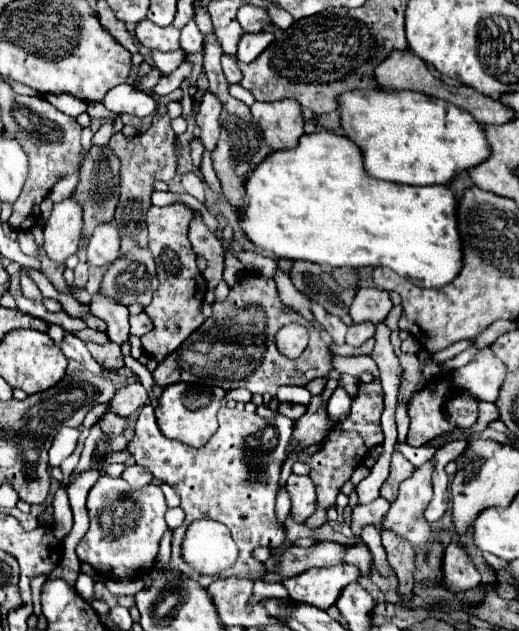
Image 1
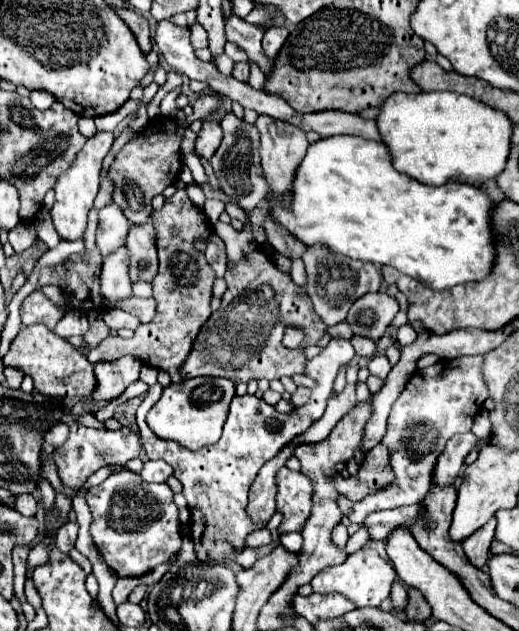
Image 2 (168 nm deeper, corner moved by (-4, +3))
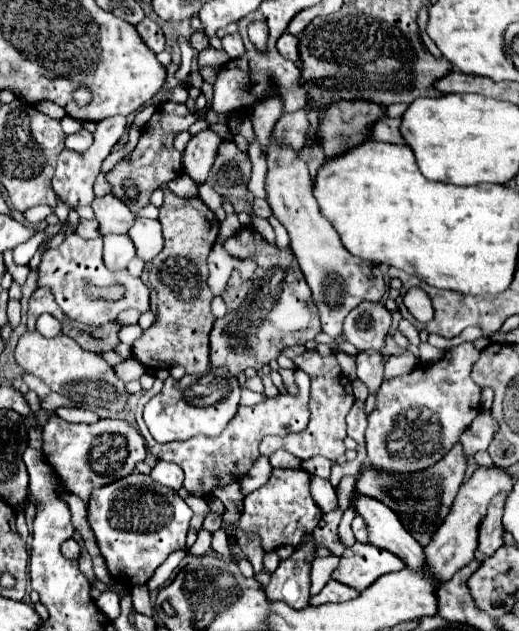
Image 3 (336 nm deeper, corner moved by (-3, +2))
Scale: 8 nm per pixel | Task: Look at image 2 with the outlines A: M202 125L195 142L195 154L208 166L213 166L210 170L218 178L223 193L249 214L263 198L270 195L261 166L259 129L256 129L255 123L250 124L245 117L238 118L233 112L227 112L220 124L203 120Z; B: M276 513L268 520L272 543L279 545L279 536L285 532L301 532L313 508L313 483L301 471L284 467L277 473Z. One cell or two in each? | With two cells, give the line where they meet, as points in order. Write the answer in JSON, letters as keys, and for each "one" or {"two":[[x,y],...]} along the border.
{"A":{"two":[[220,124],[221,141],[208,162]]},"B":{"two":[[276,511],[281,514],[281,521],[277,528],[280,534]]}}

